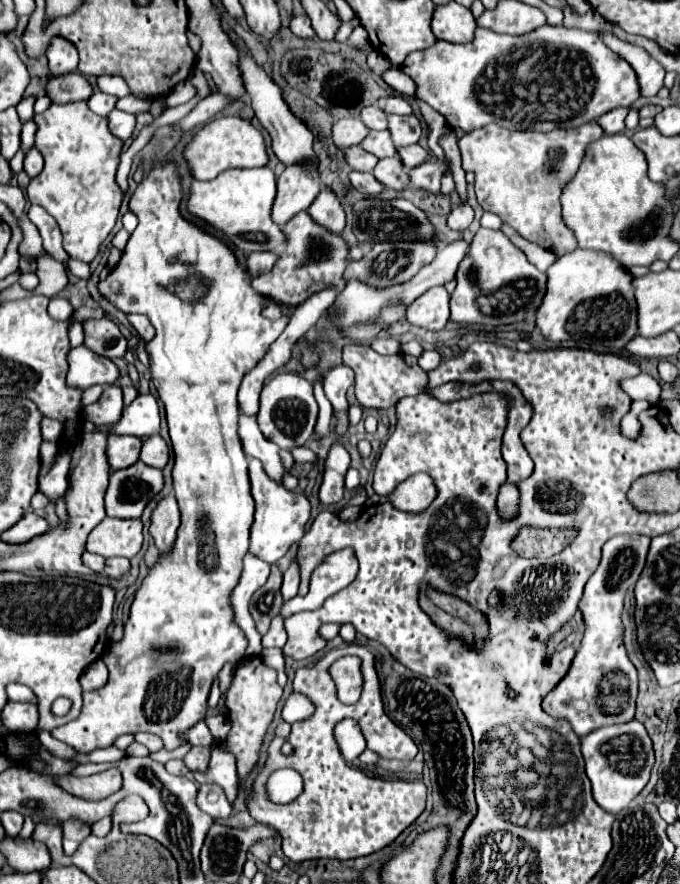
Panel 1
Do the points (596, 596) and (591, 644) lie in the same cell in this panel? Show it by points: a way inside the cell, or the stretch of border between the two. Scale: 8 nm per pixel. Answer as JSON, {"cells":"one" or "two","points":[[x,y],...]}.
{"cells":"one","points":[[597,620]]}

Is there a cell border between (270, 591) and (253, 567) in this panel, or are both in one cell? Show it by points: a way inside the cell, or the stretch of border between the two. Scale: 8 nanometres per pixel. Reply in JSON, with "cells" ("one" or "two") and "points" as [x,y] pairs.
{"cells":"two","points":[[262,636],[258,633],[255,621],[250,615],[249,602],[252,595],[268,580],[271,564]]}

